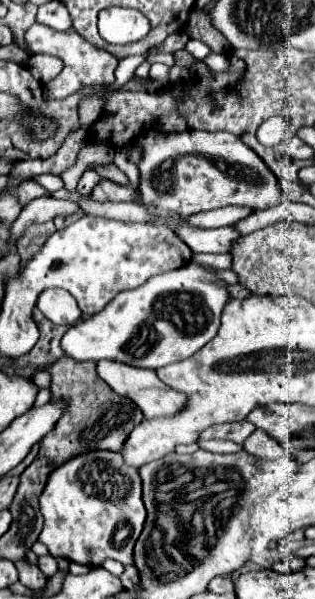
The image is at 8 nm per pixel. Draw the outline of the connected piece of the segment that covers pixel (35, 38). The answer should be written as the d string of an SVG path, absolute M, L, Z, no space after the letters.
M31 25L27 29L27 33L25 33L25 45L31 51L35 51L35 53L57 55L65 63L61 75L55 81L51 81L49 85L45 85L43 97L47 97L47 101L51 101L51 99L65 99L65 97L73 95L77 89L81 89L85 85L93 85L93 83L113 83L115 81L113 71L115 71L115 67L117 67L119 61L111 53L93 47L77 31L59 33L59 31L53 31L53 29L45 27L45 25Z

